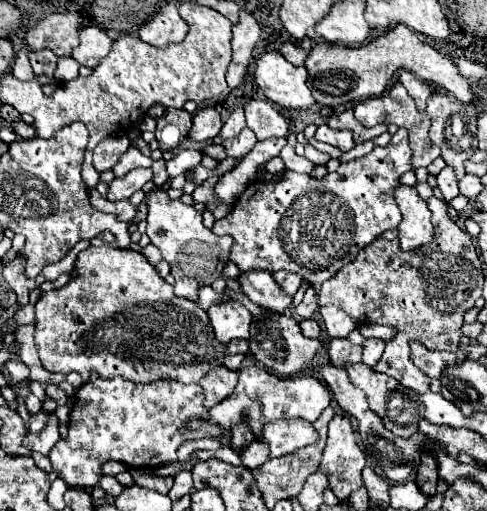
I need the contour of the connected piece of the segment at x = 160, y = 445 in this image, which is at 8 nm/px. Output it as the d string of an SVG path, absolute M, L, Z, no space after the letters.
M91 374L89 382L75 394L69 434L51 448L49 460L61 480L69 486L89 490L99 484L101 464L107 460L117 460L135 468L155 468L177 460L175 452L185 440L221 436L221 428L217 426L191 430L187 422L193 416L207 418L199 384L181 384L173 380L135 384L123 378L103 380Z

